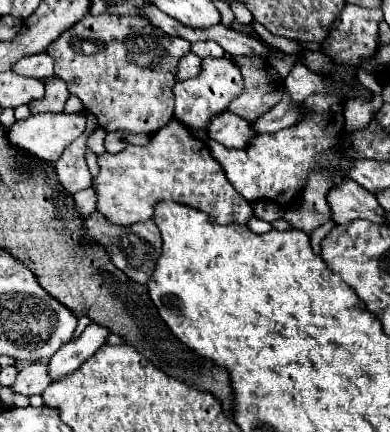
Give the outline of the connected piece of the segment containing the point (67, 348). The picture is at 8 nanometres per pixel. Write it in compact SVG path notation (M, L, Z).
M90 323L78 339L66 343L48 363L52 381L56 381L62 375L68 375L70 371L76 371L86 359L90 359L106 343L108 333L110 331L106 327Z

